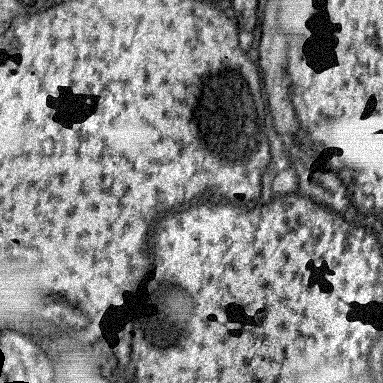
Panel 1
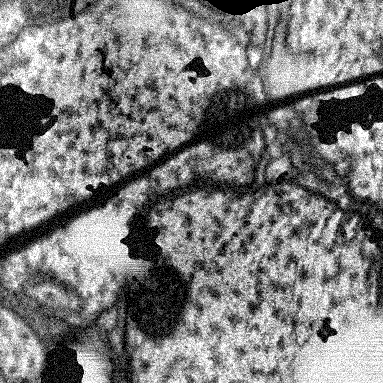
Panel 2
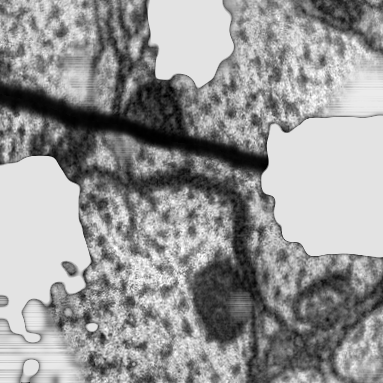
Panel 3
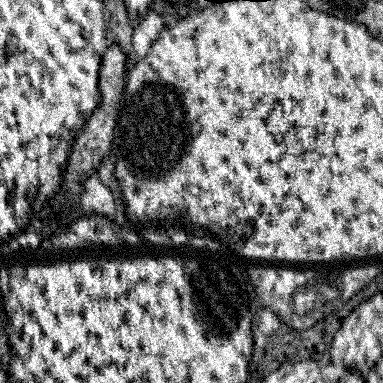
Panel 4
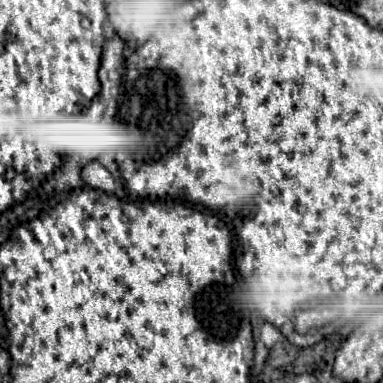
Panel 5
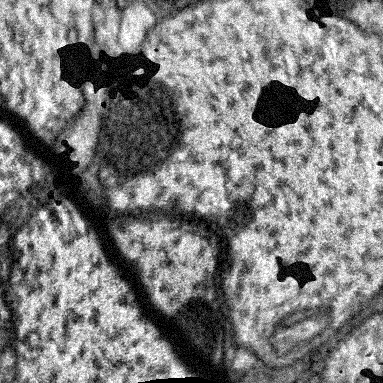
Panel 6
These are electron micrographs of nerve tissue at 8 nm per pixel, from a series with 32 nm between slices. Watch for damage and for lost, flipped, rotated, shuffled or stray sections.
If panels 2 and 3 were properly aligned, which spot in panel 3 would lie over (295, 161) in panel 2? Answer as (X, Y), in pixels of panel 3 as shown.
(88, 147)

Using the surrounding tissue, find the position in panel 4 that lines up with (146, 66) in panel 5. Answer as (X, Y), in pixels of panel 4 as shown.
(147, 79)

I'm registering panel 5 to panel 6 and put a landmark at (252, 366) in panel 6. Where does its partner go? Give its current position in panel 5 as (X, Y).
(279, 341)

